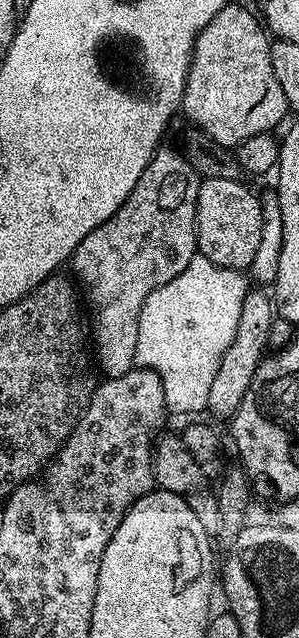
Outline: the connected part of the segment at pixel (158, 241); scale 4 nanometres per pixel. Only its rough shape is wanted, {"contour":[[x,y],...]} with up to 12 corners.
{"contour":[[160,147],[71,258],[99,372],[135,368],[148,295],[197,256],[202,178]]}

